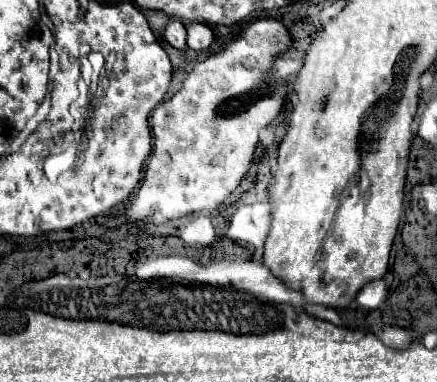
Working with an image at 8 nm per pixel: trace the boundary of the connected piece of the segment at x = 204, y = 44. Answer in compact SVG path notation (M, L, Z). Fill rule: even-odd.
M194 22L194 24L188 26L188 46L192 50L206 50L206 48L210 48L212 40L214 40L214 34L212 34L212 30L206 24Z

